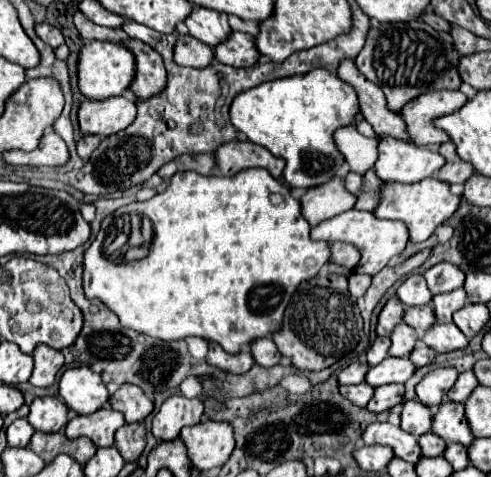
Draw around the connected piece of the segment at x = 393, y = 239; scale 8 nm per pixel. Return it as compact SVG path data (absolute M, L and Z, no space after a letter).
M350 209L346 213L340 213L332 219L322 221L320 225L316 225L312 229L312 239L326 239L330 243L346 241L346 243L356 245L358 251L362 253L362 273L376 275L378 271L382 271L388 265L388 261L392 257L400 255L406 249L410 235L408 235L408 227L402 221L384 221L384 219L378 219L370 211Z

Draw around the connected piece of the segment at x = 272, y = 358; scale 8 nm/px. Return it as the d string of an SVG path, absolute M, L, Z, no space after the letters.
M256 339L256 343L252 343L250 349L252 349L256 363L262 367L274 367L282 359L282 355L278 353L278 347L272 339Z

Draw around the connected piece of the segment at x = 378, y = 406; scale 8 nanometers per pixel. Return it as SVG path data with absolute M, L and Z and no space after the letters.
M382 385L376 389L372 401L368 403L368 409L374 413L382 413L392 409L394 405L400 405L404 399L404 385Z

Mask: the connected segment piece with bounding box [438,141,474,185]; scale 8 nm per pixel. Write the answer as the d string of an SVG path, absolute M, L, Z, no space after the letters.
M452 141L440 145L438 153L446 159L446 165L438 171L438 179L440 181L446 181L446 183L452 185L452 183L466 183L472 177L474 167L458 157L456 147L454 147Z

